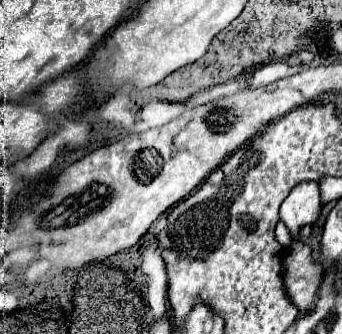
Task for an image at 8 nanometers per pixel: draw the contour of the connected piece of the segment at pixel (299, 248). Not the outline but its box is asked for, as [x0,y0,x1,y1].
[284,241,322,315]

